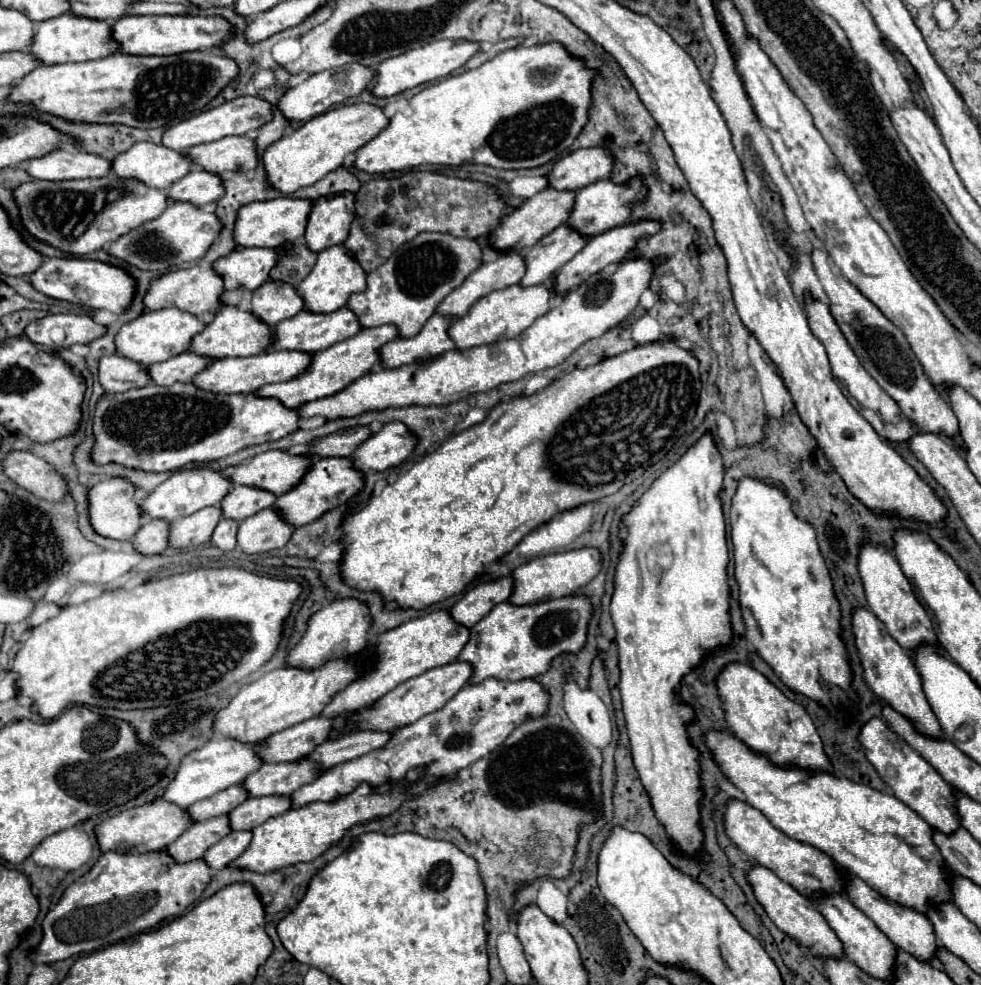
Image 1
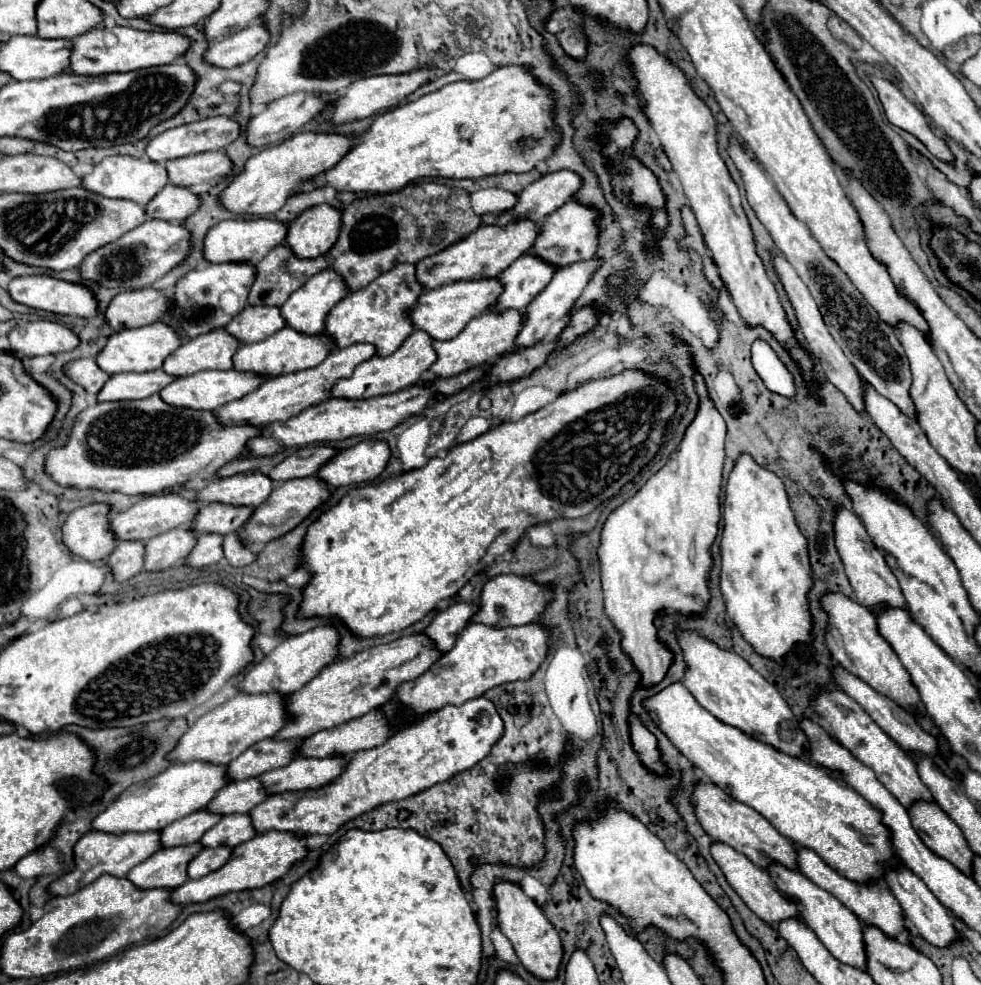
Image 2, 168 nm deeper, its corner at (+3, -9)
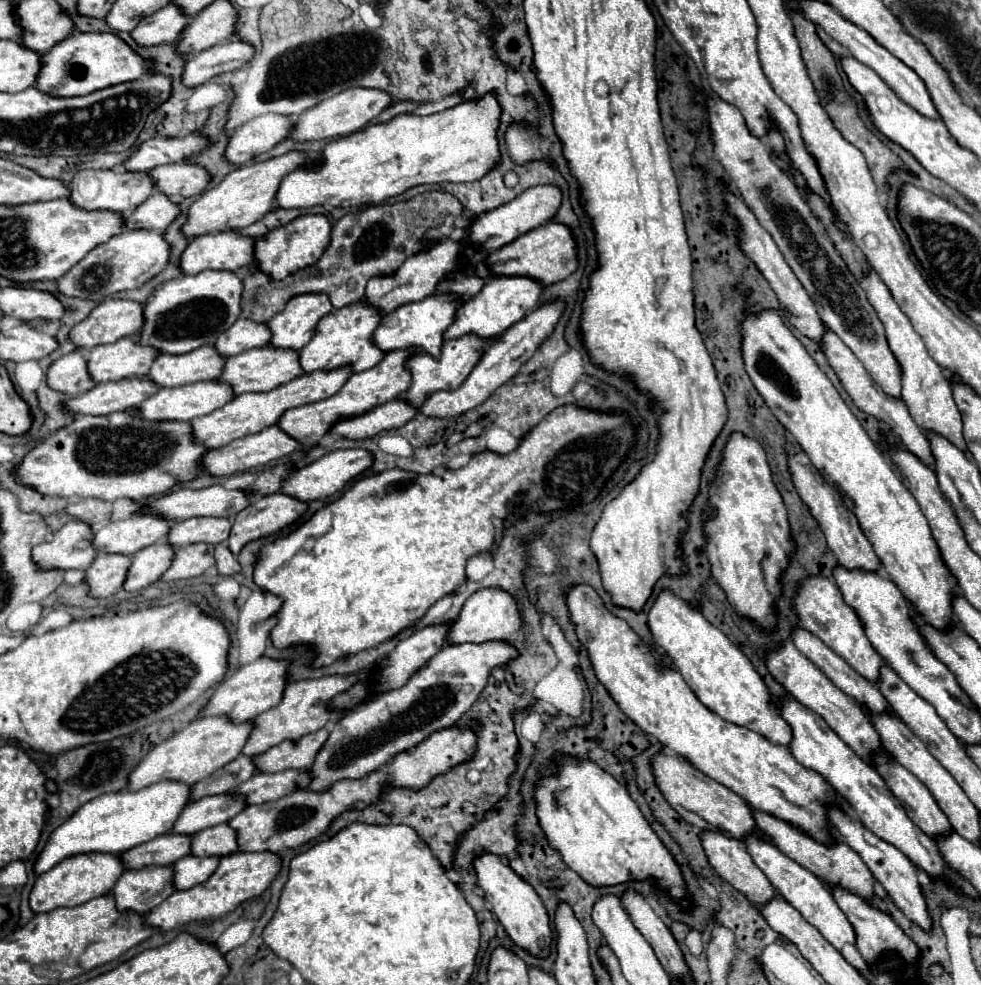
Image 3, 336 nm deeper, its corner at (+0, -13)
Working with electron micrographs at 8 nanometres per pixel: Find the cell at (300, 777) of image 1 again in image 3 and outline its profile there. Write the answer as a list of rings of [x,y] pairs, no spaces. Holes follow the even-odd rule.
[[[219,794],[219,796],[207,796],[199,802],[191,802],[183,808],[179,818],[175,820],[173,834],[195,834],[199,830],[229,822],[239,810],[245,808],[243,798]]]

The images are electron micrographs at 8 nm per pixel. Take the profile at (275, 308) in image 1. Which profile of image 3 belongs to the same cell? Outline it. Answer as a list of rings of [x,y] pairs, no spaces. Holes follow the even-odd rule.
[[[239,318],[239,320],[235,320],[235,324],[229,330],[225,330],[217,338],[215,350],[223,358],[229,358],[229,356],[237,356],[249,348],[267,346],[269,340],[271,340],[271,332],[265,324],[257,324],[247,318]]]

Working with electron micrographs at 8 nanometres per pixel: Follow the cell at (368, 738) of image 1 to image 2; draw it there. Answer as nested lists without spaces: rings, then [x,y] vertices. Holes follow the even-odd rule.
[[[346,756],[328,758],[294,758],[288,766],[280,770],[270,770],[262,774],[260,780],[270,794],[282,794],[290,790],[314,790],[334,778],[338,778],[348,766]]]

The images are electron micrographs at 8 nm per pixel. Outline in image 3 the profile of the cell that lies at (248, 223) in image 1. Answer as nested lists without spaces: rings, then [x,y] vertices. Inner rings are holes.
[[[213,232],[193,238],[179,258],[183,274],[199,274],[203,270],[237,272],[253,262],[255,240],[237,232]]]

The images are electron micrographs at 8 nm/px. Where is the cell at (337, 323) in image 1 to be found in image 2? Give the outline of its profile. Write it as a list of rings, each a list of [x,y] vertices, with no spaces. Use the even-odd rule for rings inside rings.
[[[286,326],[262,342],[242,344],[238,348],[238,352],[234,354],[234,368],[244,370],[244,372],[256,372],[262,376],[280,376],[280,374],[318,366],[334,348],[336,348],[336,344],[334,344],[332,336],[328,336],[326,332],[308,336],[308,334],[302,334],[302,332]]]

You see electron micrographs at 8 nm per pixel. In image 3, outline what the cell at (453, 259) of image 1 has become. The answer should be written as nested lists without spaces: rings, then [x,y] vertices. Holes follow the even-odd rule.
[[[367,302],[349,304],[335,314],[323,316],[315,326],[315,334],[309,344],[299,350],[301,370],[305,374],[311,374],[315,370],[337,370],[349,366],[351,372],[363,372],[375,366],[375,362],[381,362],[385,354],[371,342],[371,334],[379,324],[379,318],[379,310],[369,306]]]

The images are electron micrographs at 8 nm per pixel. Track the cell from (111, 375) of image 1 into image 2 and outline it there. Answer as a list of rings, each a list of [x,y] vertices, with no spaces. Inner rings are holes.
[[[80,358],[80,360],[76,360],[76,362],[70,362],[70,364],[68,364],[68,374],[70,374],[70,378],[72,378],[76,384],[84,386],[86,392],[88,392],[88,394],[94,394],[94,396],[102,390],[104,382],[108,382],[108,378],[110,378],[110,376],[96,364],[94,358]]]

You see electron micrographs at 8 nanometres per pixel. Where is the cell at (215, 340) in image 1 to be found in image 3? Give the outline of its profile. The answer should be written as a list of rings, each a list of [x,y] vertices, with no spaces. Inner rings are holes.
[[[201,346],[191,354],[159,354],[143,380],[149,380],[161,388],[169,386],[185,386],[203,380],[215,380],[215,374],[223,370],[225,358],[219,358],[211,346]]]

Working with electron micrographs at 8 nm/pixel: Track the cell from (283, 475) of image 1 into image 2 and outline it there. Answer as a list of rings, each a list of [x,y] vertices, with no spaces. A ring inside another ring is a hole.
[[[236,474],[208,484],[196,492],[198,502],[222,502],[236,506],[260,506],[264,498],[274,490],[274,480],[268,474]]]

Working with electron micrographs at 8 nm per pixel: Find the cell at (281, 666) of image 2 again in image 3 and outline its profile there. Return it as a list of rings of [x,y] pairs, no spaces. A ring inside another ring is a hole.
[[[261,656],[259,660],[241,666],[231,678],[221,680],[217,688],[213,690],[207,706],[199,712],[199,718],[203,716],[227,716],[233,724],[247,722],[255,718],[255,714],[261,714],[273,706],[279,704],[279,698],[283,698],[283,690],[287,686],[287,674],[285,674],[287,662],[285,660],[273,660]]]

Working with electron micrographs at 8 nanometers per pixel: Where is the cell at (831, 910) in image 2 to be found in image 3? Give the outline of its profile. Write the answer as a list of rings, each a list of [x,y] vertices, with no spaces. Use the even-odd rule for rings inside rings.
[[[747,834],[745,836],[745,844],[747,844],[747,850],[753,858],[753,862],[763,870],[763,874],[769,878],[769,882],[775,886],[775,890],[793,906],[801,912],[801,916],[811,924],[815,926],[823,938],[833,944],[837,950],[841,950],[843,944],[855,940],[855,930],[853,926],[849,924],[847,916],[839,910],[839,906],[835,904],[833,900],[833,894],[831,890],[827,888],[825,882],[821,882],[813,872],[809,872],[807,868],[803,868],[801,864],[797,864],[795,860],[791,860],[789,856],[785,856],[775,844],[771,844],[769,840],[763,840],[759,838],[757,834]]]

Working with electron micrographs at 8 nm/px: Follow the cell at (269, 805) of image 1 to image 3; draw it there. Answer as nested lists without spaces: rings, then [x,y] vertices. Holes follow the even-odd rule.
[[[211,826],[191,836],[193,856],[227,856],[235,852],[235,830],[231,826]]]

